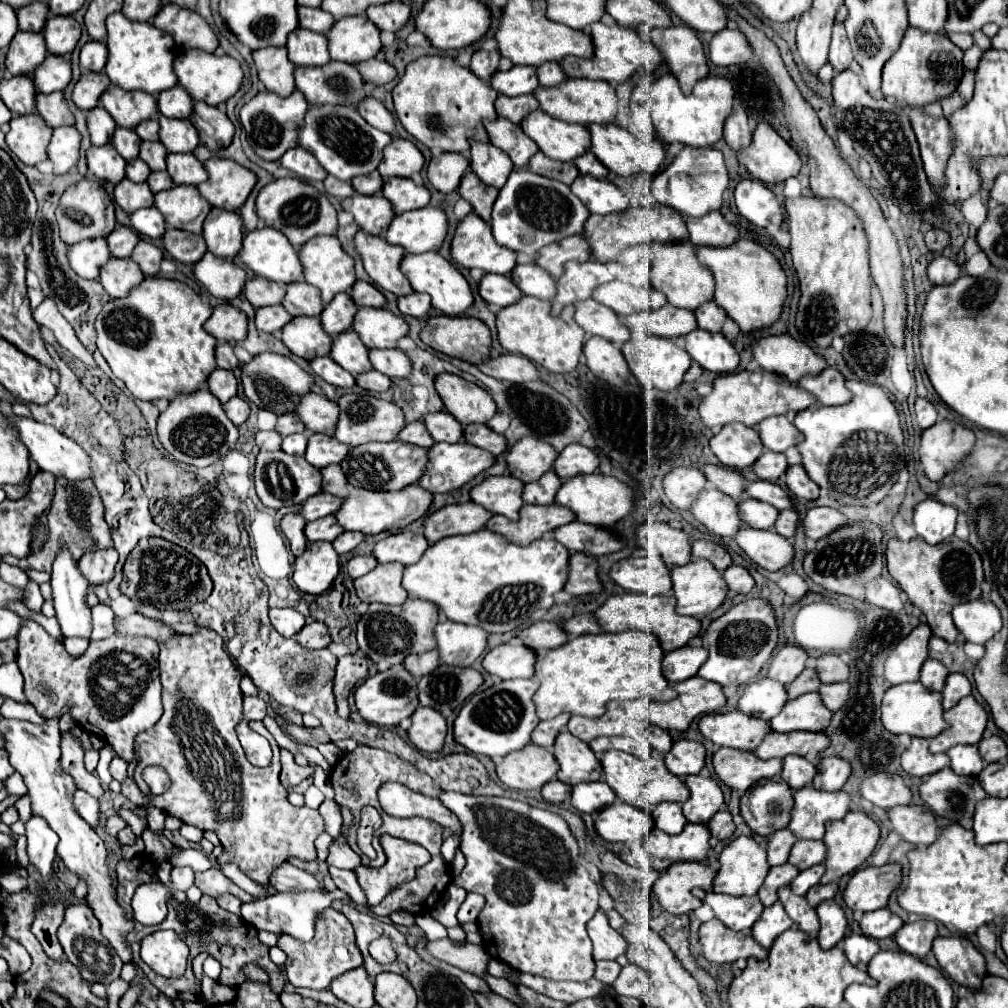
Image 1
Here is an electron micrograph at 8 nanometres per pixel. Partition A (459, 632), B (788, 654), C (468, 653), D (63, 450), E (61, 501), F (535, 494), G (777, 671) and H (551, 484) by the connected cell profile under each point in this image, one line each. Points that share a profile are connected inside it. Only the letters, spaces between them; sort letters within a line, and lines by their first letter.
A C
B G
D
E
F H

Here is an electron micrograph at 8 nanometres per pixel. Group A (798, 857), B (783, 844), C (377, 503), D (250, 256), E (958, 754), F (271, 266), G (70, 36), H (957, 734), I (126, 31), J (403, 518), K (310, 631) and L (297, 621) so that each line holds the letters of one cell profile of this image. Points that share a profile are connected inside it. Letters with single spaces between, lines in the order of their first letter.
A
B
C J
D F
E
G
H
I
K
L

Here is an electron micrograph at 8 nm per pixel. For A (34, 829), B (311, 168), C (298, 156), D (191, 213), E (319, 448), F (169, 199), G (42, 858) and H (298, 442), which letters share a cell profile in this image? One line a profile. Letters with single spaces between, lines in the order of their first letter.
A G
B C
D F
E
H

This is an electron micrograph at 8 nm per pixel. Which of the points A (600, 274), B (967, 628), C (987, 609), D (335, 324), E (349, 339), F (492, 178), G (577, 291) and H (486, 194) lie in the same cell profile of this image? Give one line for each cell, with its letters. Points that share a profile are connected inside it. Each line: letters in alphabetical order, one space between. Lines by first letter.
A G
B C
D
E
F
H

